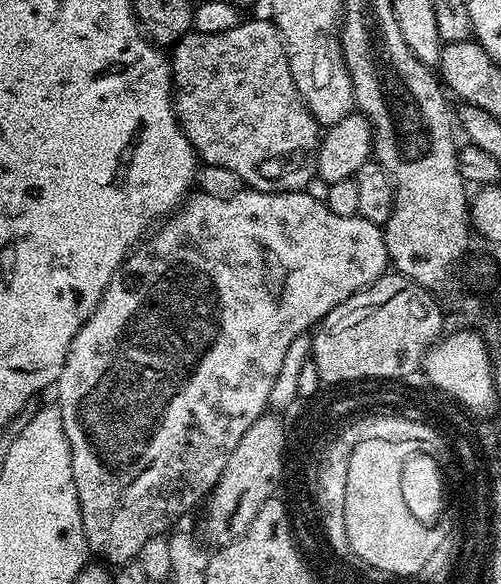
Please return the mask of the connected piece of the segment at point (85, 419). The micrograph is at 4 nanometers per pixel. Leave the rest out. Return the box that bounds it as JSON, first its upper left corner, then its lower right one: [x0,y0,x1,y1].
[55,190,391,566]

